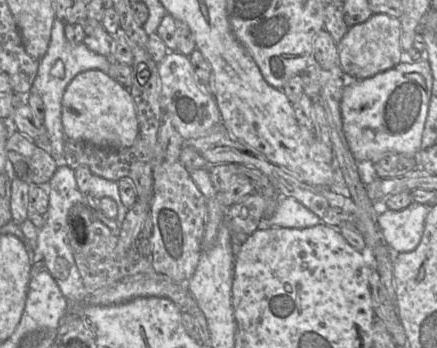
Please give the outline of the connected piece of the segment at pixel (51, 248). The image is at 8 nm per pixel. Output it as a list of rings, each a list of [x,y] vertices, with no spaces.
[[[67,165],[58,166],[48,182],[49,205],[43,215],[44,225],[38,230],[38,250],[51,276],[55,279],[62,294],[70,305],[81,305],[90,295],[87,293],[77,268],[68,239],[68,213],[76,204],[87,205],[85,194],[77,187],[75,170]]]

